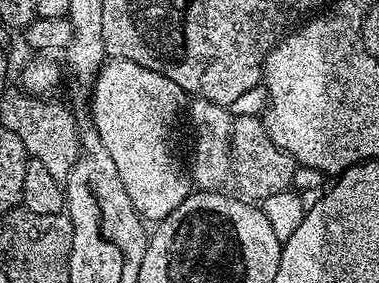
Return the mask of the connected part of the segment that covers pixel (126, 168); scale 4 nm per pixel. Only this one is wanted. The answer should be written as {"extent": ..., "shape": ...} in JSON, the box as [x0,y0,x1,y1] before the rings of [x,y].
{"extent":[89,58,189,221],"shape":[[[108,58],[89,96],[90,126],[95,127],[102,144],[113,157],[136,212],[144,221],[169,217],[169,213],[173,213],[189,194],[188,172],[171,152],[171,130],[181,119],[185,93],[169,81],[169,77],[161,77],[161,73],[153,73],[153,69],[145,69],[133,61]]]}

